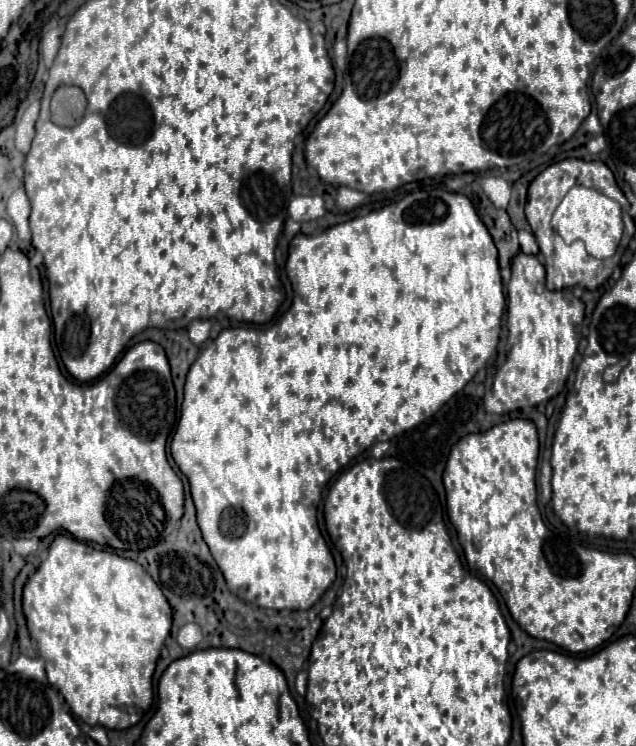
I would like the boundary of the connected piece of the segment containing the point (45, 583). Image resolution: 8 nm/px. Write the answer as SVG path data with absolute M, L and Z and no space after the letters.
M57 536L55 542L49 548L49 556L43 560L41 568L25 584L23 610L25 610L25 616L27 616L27 628L31 632L31 638L37 642L39 654L45 660L47 678L63 694L65 702L69 704L71 712L77 718L81 718L89 726L103 726L103 728L109 728L109 730L127 730L143 718L145 710L149 710L151 704L153 704L153 674L155 674L157 660L161 656L161 648L163 648L167 636L171 634L173 608L165 600L157 582L141 568L141 564L137 564L133 560L125 560L125 558L113 554L113 552L107 552L107 550L95 550L93 546L89 546L85 542L79 542L79 540L73 540L69 536Z

